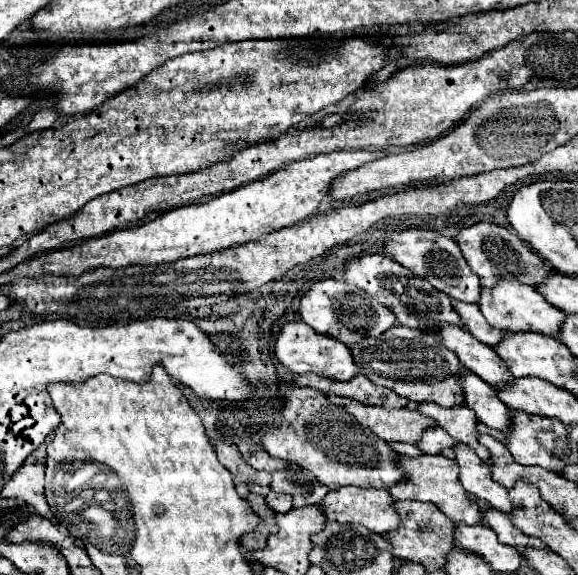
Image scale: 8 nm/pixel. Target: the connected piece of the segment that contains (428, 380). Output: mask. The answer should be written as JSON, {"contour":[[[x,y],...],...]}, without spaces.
{"contour":[[[395,325],[379,339],[365,337],[361,343],[351,347],[351,355],[359,373],[381,387],[393,389],[401,397],[417,403],[431,401],[441,407],[455,407],[463,403],[463,391],[455,385],[457,375],[461,375],[459,359],[439,343],[435,333]]]}

